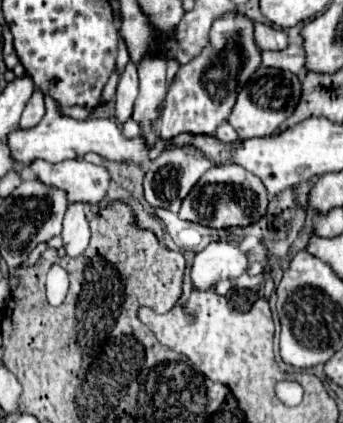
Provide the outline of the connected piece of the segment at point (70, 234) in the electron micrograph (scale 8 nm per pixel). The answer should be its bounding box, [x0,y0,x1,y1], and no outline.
[62,202,90,256]

